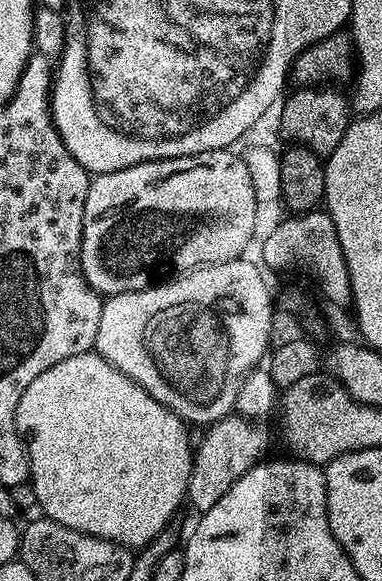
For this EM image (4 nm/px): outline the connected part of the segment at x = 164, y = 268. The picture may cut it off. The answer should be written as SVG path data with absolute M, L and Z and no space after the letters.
M230 149L221 151L205 151L199 155L185 155L171 159L157 159L144 161L140 165L132 165L128 169L116 169L116 173L104 173L91 178L88 197L84 201L84 221L82 222L82 240L80 241L80 265L82 276L88 281L93 291L103 297L128 293L129 291L143 291L155 281L169 281L177 276L195 271L198 267L207 267L213 263L223 263L239 258L242 251L250 243L254 235L254 218L258 215L260 201L252 189L252 179L248 177L248 167L241 154L233 155Z

